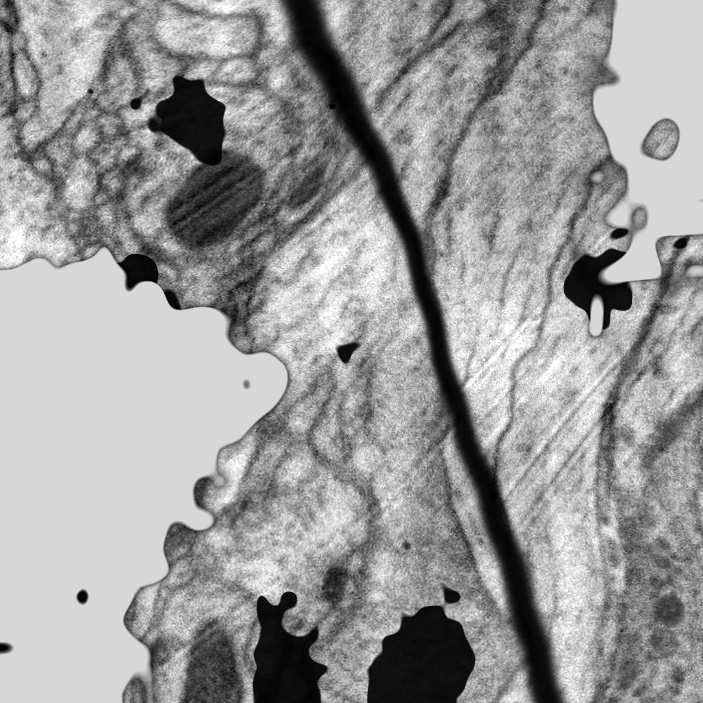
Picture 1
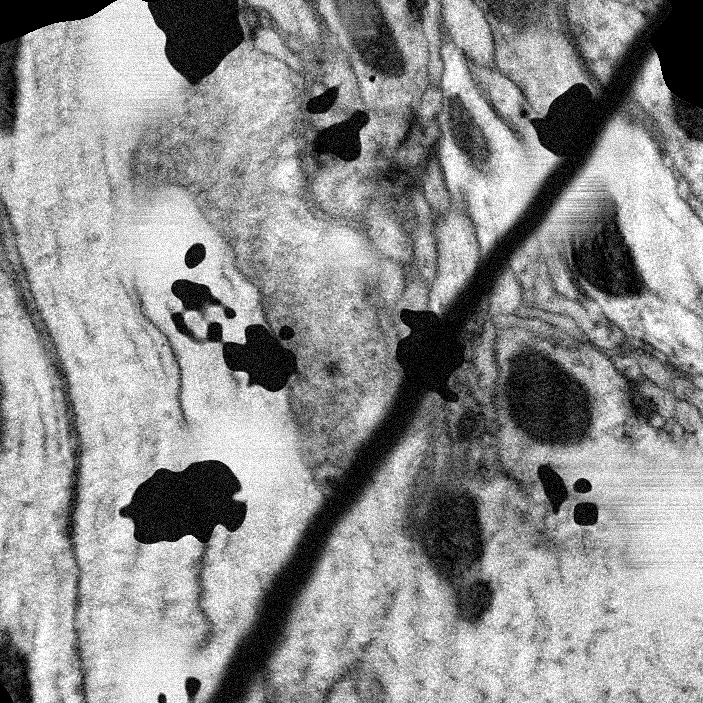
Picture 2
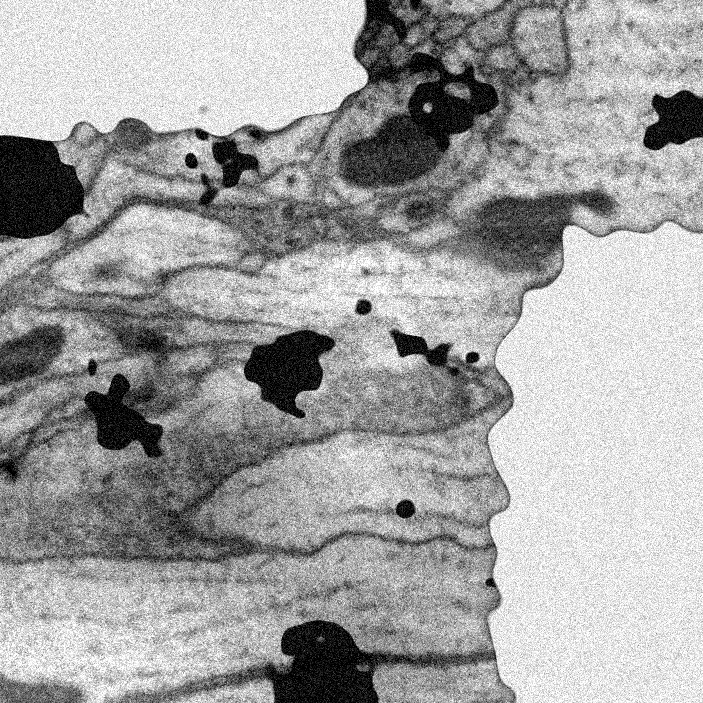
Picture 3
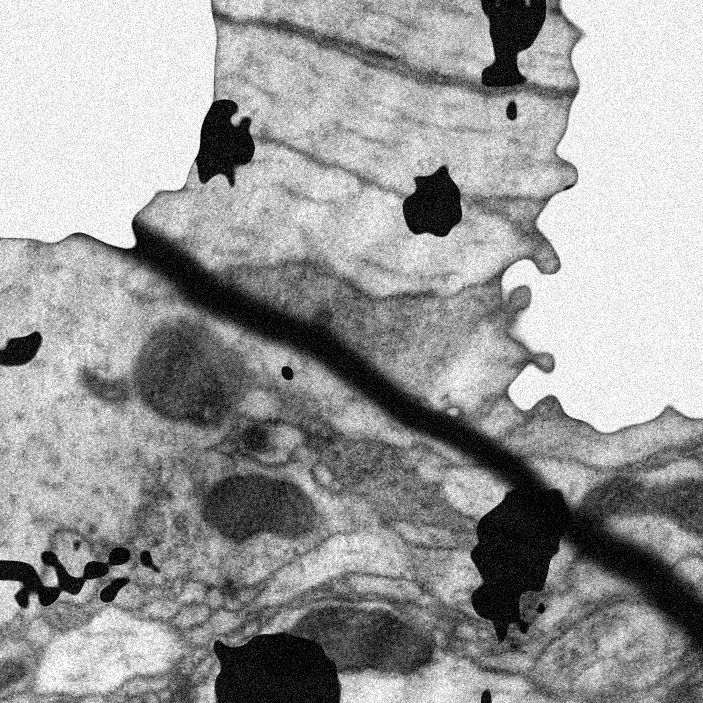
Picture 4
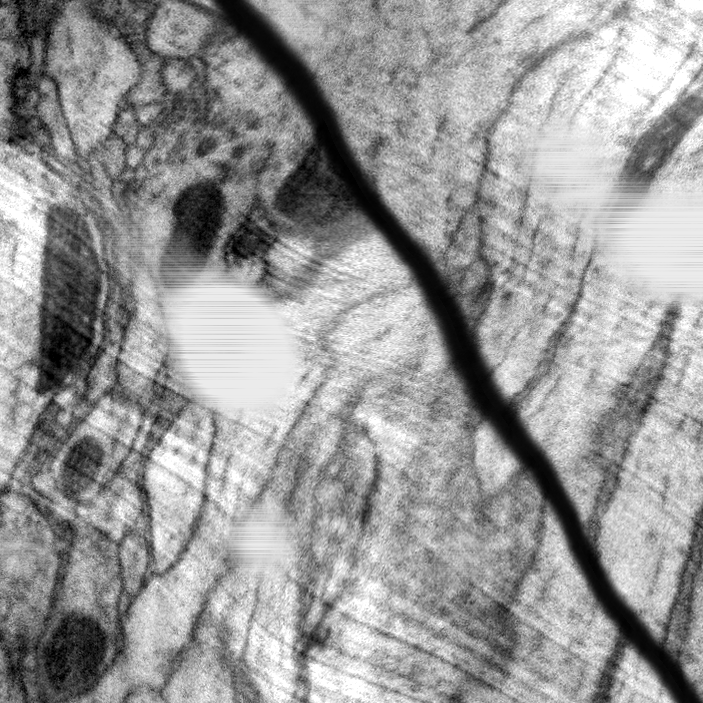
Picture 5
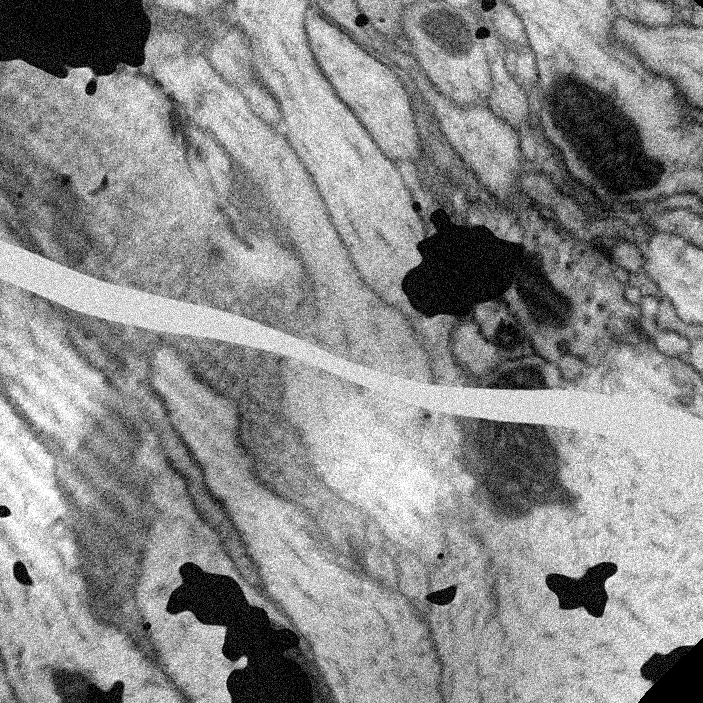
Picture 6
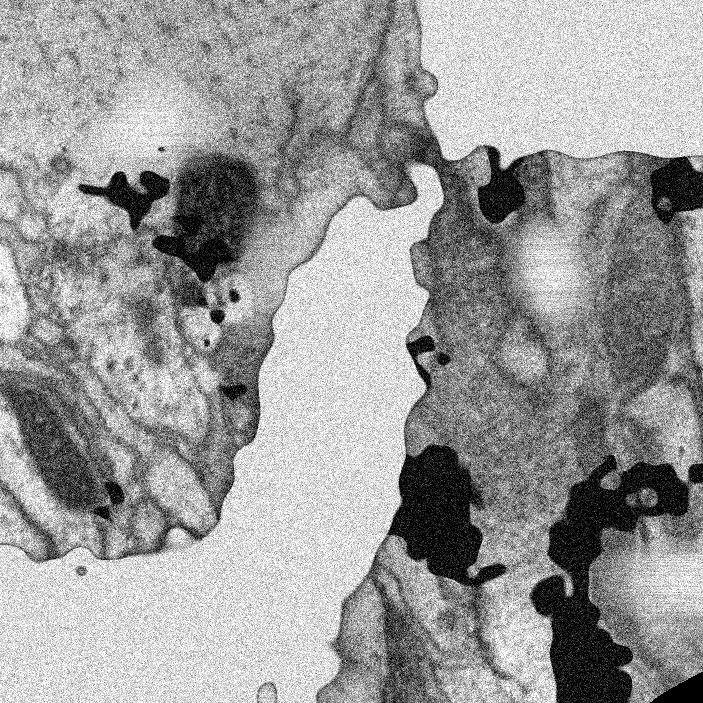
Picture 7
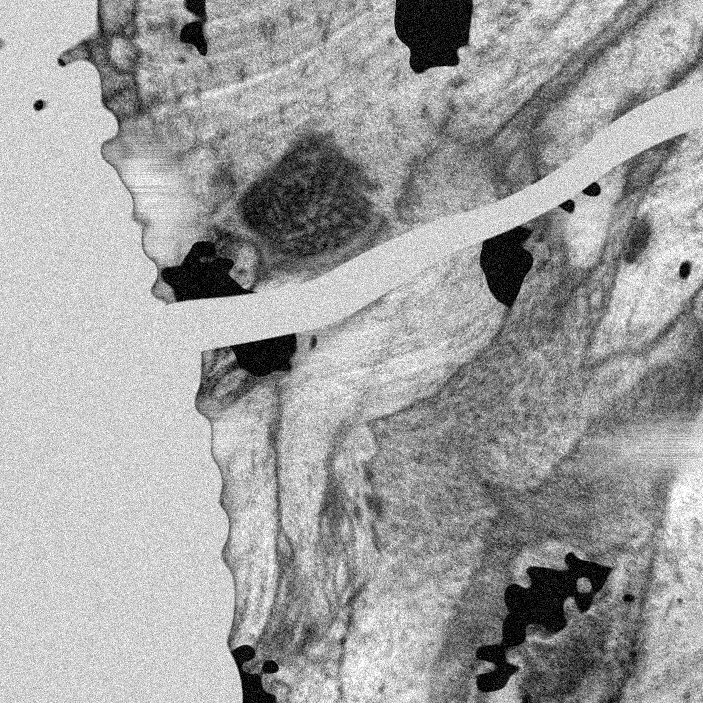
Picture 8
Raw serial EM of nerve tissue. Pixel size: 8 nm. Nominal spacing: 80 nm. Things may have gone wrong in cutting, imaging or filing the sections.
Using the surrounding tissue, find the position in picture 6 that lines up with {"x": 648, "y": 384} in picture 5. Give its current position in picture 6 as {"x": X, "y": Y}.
{"x": 103, "y": 570}

